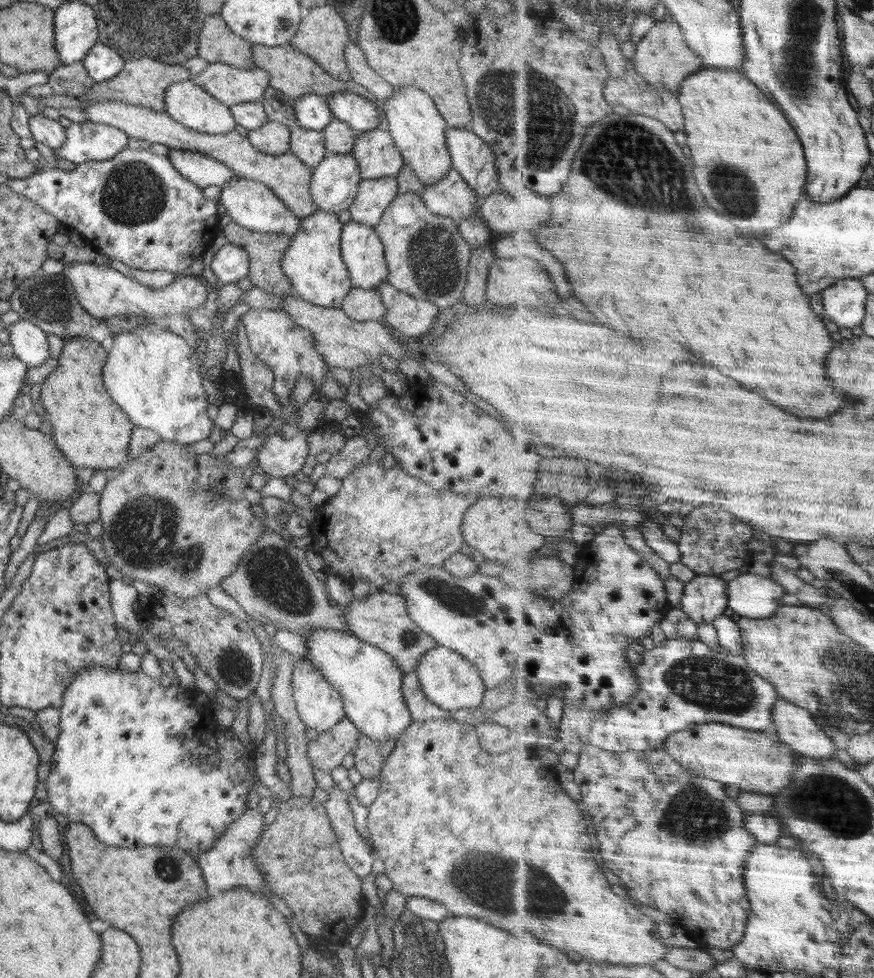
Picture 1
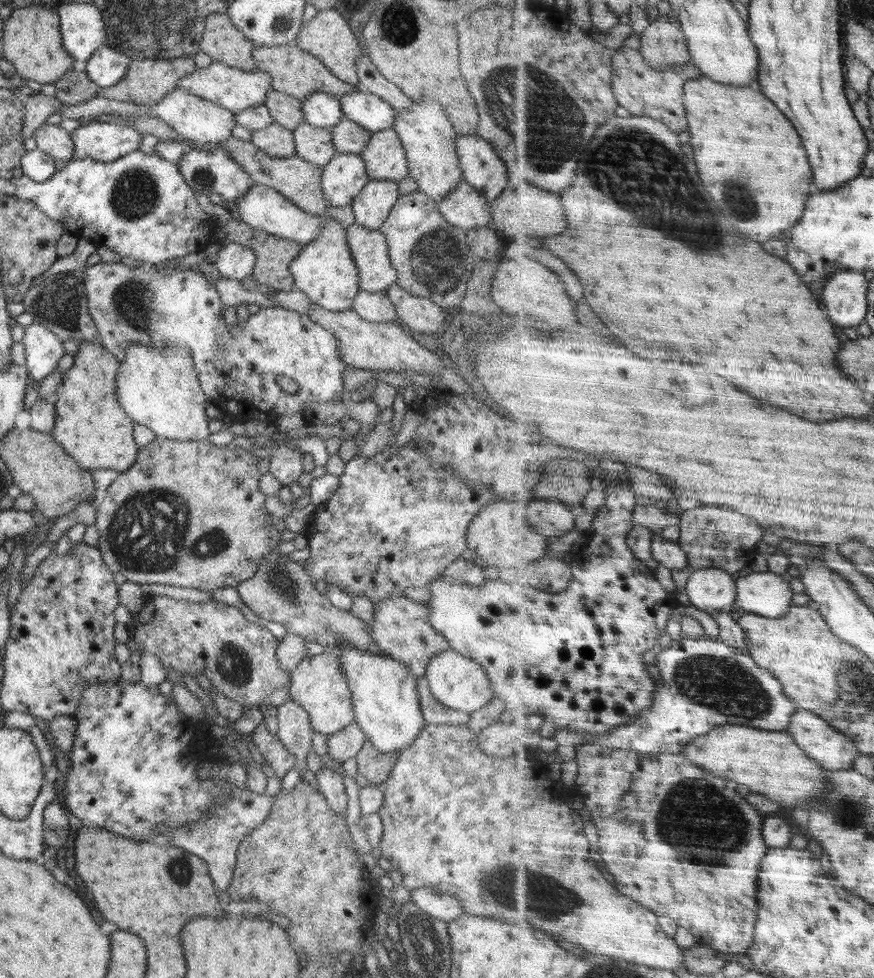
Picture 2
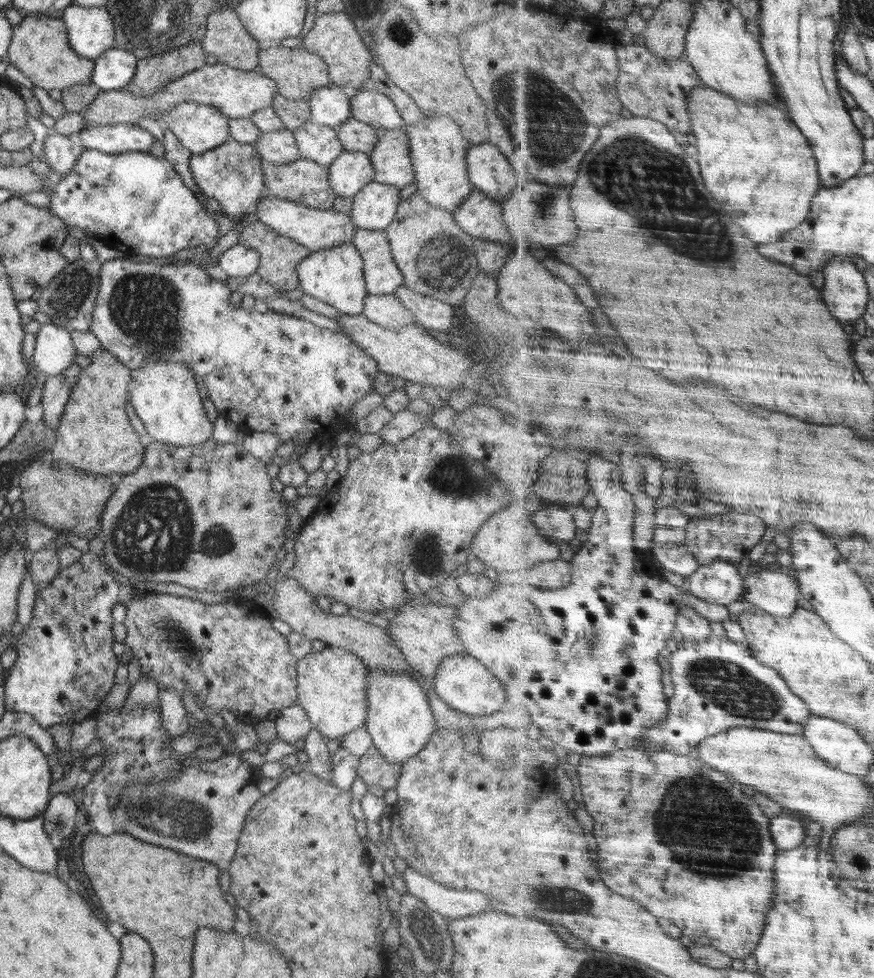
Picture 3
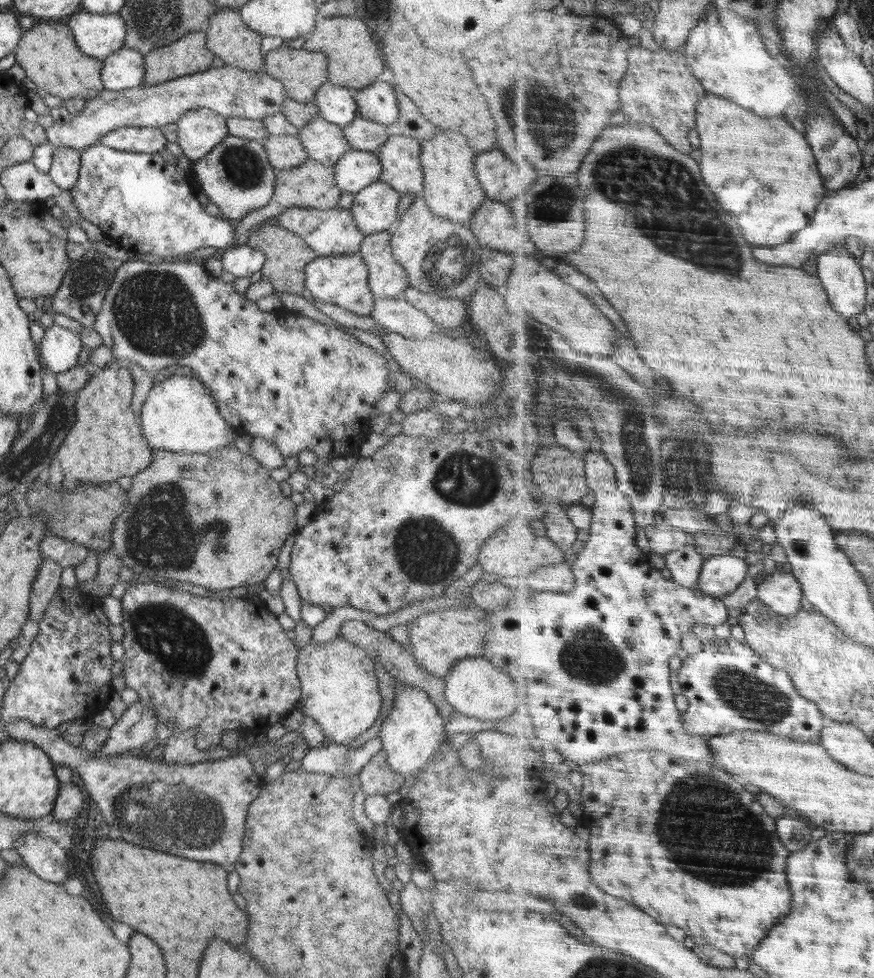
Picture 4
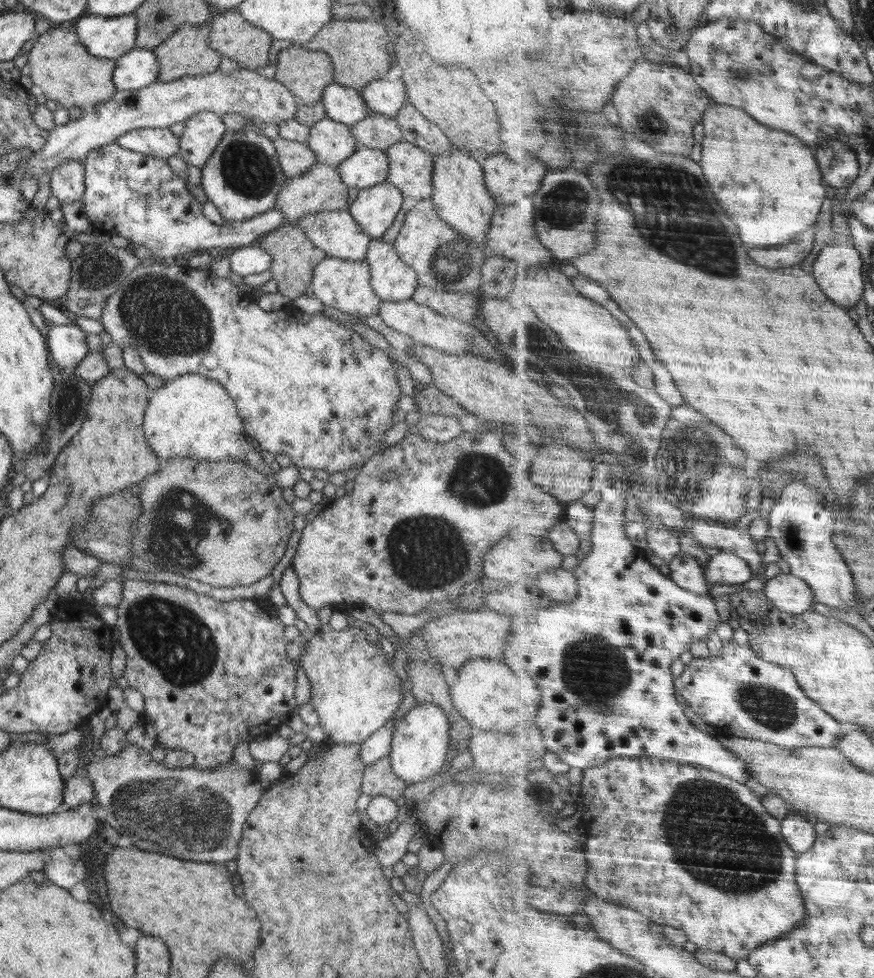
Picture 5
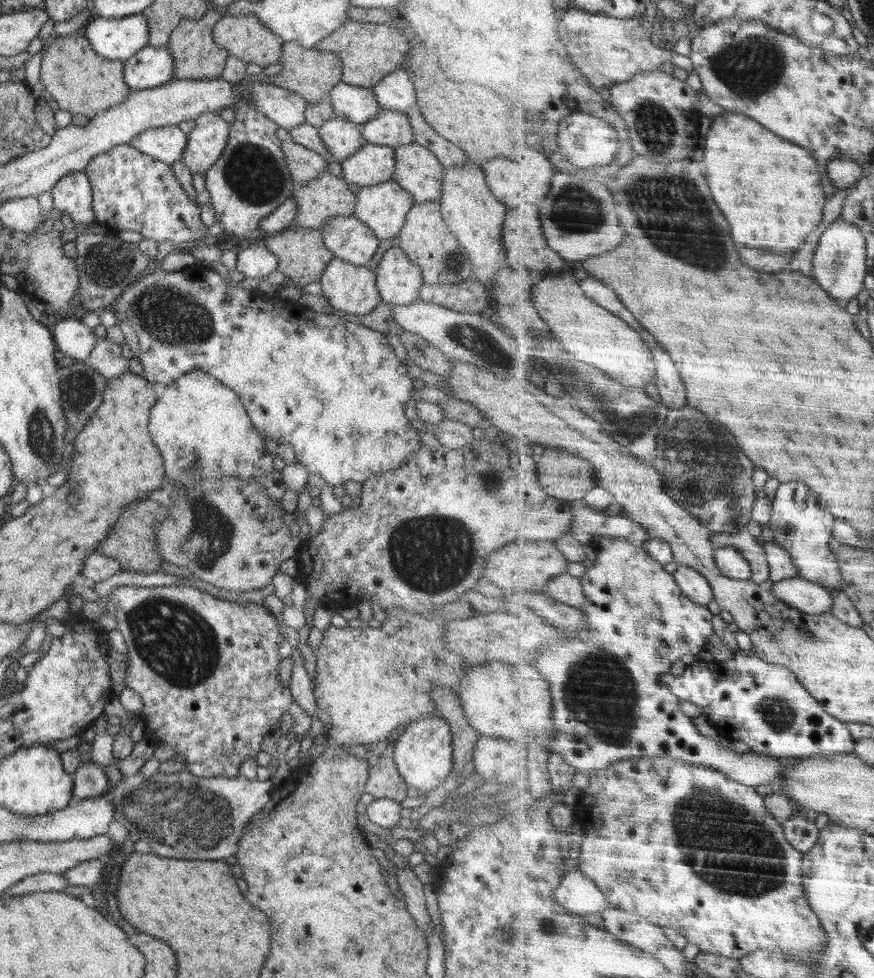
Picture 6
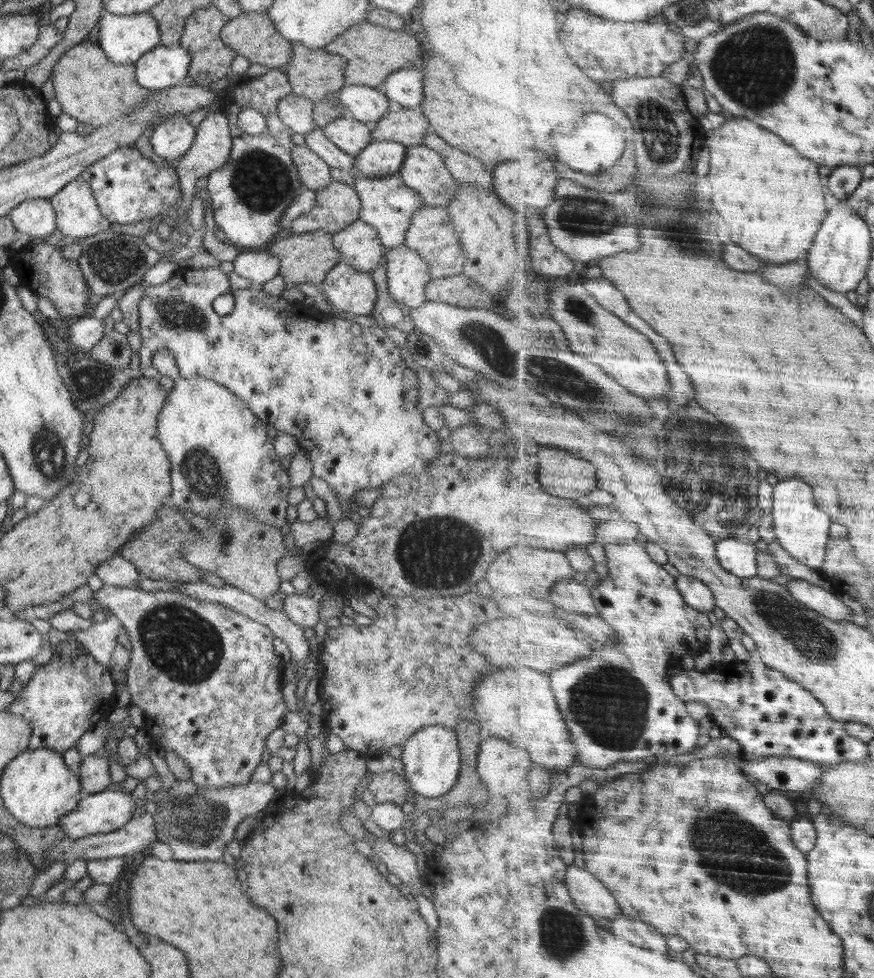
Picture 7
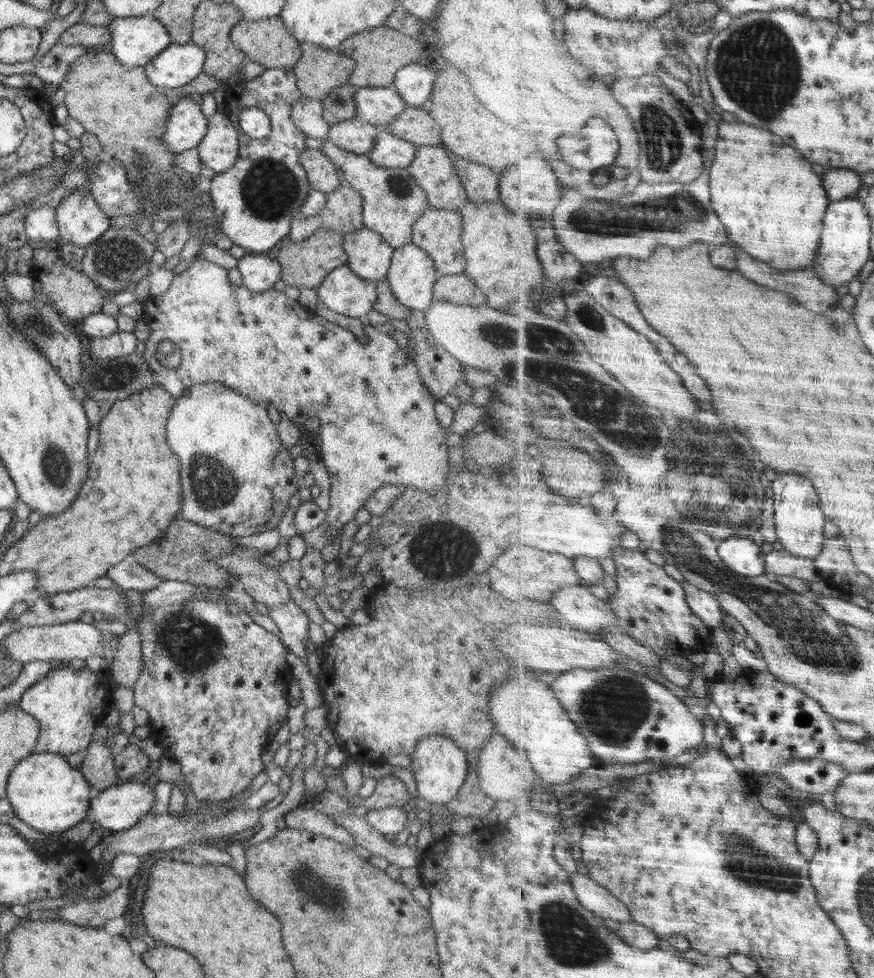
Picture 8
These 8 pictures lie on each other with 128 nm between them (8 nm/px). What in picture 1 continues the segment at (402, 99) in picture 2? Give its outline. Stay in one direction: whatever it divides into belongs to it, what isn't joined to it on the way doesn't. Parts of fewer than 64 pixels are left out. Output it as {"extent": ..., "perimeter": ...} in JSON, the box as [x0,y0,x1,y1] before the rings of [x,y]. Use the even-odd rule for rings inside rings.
{"extent":[344,42,394,104],"perimeter":[[[348,42],[346,44],[344,58],[346,59],[351,79],[354,82],[358,82],[360,86],[364,86],[368,92],[371,92],[377,102],[382,104],[386,98],[392,98],[394,87],[368,65],[364,51],[357,43]]]}

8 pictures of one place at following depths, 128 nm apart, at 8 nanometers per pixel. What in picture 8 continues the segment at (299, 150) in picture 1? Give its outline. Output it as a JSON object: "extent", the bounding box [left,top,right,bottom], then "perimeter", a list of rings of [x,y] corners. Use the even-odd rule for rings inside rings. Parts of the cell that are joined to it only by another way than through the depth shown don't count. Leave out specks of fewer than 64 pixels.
{"extent":[328,116,380,155],"perimeter":[[[356,116],[330,125],[328,140],[347,152],[368,155],[376,144],[380,128]]]}

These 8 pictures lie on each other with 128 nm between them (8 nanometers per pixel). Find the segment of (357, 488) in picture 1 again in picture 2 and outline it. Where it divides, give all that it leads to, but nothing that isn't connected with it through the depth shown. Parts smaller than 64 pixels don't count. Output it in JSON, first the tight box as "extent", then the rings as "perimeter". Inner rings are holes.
{"extent":[302,437,501,603],"perimeter":[[[413,437],[404,446],[396,447],[396,445],[392,444],[372,457],[357,455],[346,463],[344,472],[339,476],[338,488],[336,488],[334,495],[330,496],[326,503],[313,507],[312,521],[306,529],[307,548],[310,550],[311,557],[304,561],[302,565],[313,583],[322,580],[322,582],[326,582],[328,585],[332,584],[332,586],[344,590],[350,598],[354,598],[354,596],[366,596],[372,603],[382,602],[382,600],[390,598],[392,594],[403,596],[402,592],[404,592],[406,588],[426,587],[426,584],[432,582],[434,578],[439,578],[443,575],[444,570],[446,570],[446,567],[451,562],[468,554],[466,530],[468,530],[470,522],[474,520],[474,516],[476,516],[486,504],[490,504],[490,502],[499,502],[501,499],[498,497],[498,494],[486,488],[485,485],[479,486],[478,483],[467,484],[467,482],[463,482],[456,473],[452,473],[452,469],[450,469],[448,465],[434,461],[428,453],[424,453],[420,448],[422,448],[420,439],[418,439],[418,437]]]}

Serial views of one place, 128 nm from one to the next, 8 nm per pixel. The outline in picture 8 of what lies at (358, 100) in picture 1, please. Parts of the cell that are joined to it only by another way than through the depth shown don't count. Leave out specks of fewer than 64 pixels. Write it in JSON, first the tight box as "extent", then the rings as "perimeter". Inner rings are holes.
{"extent":[393,62,437,107],"perimeter":[[[418,62],[412,63],[396,72],[393,88],[408,106],[422,107],[426,100],[430,100],[436,77],[437,71],[434,68]]]}

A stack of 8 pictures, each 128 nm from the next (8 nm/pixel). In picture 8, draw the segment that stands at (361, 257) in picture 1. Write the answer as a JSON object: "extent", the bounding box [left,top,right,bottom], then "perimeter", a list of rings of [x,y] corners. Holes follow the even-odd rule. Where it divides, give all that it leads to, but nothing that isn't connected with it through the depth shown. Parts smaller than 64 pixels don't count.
{"extent":[387,243,439,311],"perimeter":[[[410,243],[393,250],[387,282],[392,294],[398,299],[400,304],[412,310],[425,311],[430,308],[432,303],[436,301],[432,290],[434,282],[438,279],[439,274],[436,272],[434,261],[422,247]]]}

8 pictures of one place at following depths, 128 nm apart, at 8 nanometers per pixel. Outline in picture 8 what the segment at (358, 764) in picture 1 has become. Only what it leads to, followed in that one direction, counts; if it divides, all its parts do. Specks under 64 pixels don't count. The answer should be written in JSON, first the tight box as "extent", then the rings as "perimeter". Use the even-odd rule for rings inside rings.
{"extent":[363,775,411,810],"perimeter":[[[389,775],[377,780],[377,785],[370,797],[363,800],[367,810],[378,810],[388,806],[402,807],[411,800],[405,784],[398,777]]]}

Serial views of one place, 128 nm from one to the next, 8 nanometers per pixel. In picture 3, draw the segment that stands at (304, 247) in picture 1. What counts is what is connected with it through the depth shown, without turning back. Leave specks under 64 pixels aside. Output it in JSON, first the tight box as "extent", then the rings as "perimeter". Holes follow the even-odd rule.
{"extent":[296,244,369,314],"perimeter":[[[340,244],[326,250],[312,251],[296,266],[299,288],[305,294],[330,304],[342,314],[362,314],[364,298],[369,294],[366,290],[363,266],[364,261],[353,244]]]}

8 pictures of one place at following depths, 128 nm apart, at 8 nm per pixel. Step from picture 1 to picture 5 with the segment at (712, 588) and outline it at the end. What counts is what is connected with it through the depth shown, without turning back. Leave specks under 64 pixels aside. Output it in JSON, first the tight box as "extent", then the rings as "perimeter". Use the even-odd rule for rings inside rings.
{"extent":[706,550,755,588],"perimeter":[[[721,550],[720,553],[714,555],[711,558],[710,564],[706,570],[706,577],[710,581],[710,588],[713,585],[724,584],[746,584],[754,578],[755,572],[750,562],[746,558],[742,558],[741,555],[732,551]]]}

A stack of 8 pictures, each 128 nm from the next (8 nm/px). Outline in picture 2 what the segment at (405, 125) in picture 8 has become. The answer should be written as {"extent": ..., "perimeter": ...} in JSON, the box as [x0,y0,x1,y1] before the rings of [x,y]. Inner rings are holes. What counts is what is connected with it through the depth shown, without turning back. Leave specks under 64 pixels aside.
{"extent":[330,118,373,155],"perimeter":[[[343,118],[330,128],[330,134],[337,153],[360,155],[370,142],[373,132],[348,118]]]}

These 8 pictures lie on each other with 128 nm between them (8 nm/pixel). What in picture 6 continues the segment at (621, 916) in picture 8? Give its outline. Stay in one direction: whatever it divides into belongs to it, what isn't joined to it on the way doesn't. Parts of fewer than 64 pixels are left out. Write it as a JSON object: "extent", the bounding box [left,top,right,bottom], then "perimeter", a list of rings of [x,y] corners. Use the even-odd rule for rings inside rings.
{"extent":[556,870,612,914],"perimeter":[[[573,870],[571,874],[567,874],[556,891],[557,902],[578,914],[600,914],[612,907],[600,885],[582,870]]]}

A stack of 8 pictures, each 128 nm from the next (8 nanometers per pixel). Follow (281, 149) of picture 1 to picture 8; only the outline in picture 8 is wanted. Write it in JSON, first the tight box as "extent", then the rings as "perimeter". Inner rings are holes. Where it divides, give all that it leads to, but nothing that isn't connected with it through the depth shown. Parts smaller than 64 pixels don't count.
{"extent":[300,149,342,193],"perimeter":[[[307,149],[300,154],[300,159],[311,188],[328,193],[342,185],[337,166],[321,150]]]}

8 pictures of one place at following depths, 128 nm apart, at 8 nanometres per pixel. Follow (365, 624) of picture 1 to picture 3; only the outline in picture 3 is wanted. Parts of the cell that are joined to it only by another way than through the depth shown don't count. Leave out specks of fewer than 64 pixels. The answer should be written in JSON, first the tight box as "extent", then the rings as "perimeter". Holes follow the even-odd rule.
{"extent":[387,602,466,678],"perimeter":[[[433,602],[419,605],[403,605],[394,618],[388,620],[387,630],[394,640],[394,645],[402,651],[410,667],[428,678],[438,672],[438,666],[444,658],[454,654],[466,653],[466,647],[454,626],[456,606],[453,604],[435,604]]]}

